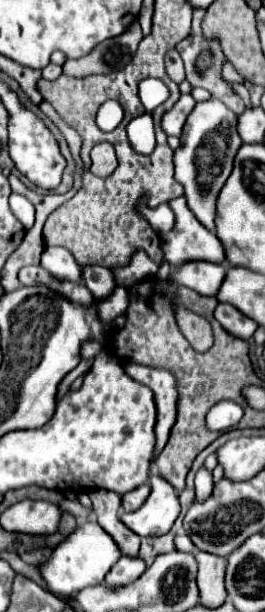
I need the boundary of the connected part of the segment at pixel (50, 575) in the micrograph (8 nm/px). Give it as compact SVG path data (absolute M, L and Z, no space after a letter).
M84 522L84 524L76 526L52 550L52 554L46 562L38 564L38 570L52 594L72 596L86 586L102 584L104 576L110 572L110 568L116 564L116 560L120 556L122 556L120 548L116 548L116 542L112 542L112 536L108 536L108 532L98 526L98 522Z

